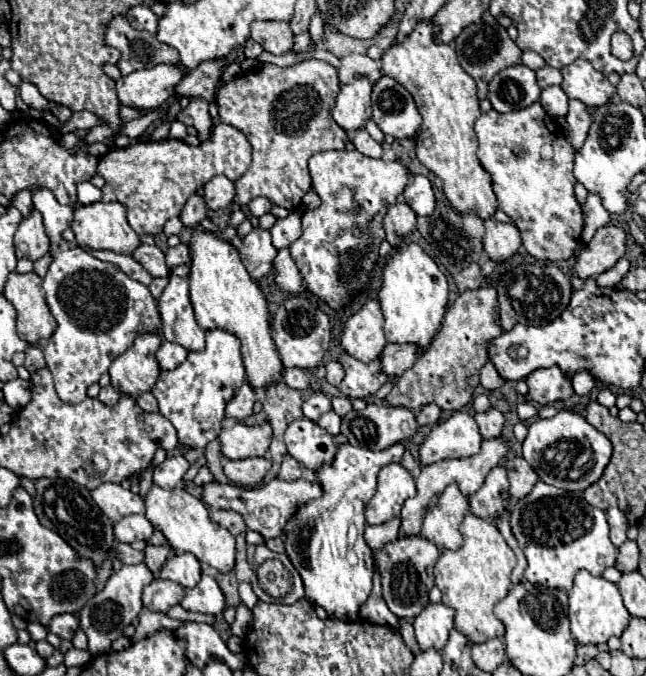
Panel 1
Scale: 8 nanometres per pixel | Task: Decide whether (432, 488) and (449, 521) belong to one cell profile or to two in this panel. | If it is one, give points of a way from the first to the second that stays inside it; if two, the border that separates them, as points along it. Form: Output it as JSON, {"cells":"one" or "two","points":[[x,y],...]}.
{"cells":"two","points":[[420,534],[426,513],[436,506],[440,495],[442,495],[448,485],[456,484],[458,489],[468,498]]}

